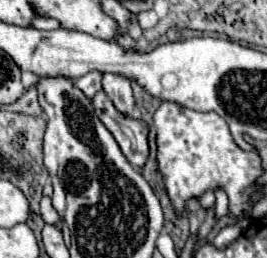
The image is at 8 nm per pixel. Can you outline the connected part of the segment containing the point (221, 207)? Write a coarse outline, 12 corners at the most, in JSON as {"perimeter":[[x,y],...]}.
{"perimeter":[[217,189],[215,219],[227,213],[227,195],[223,189]]}

